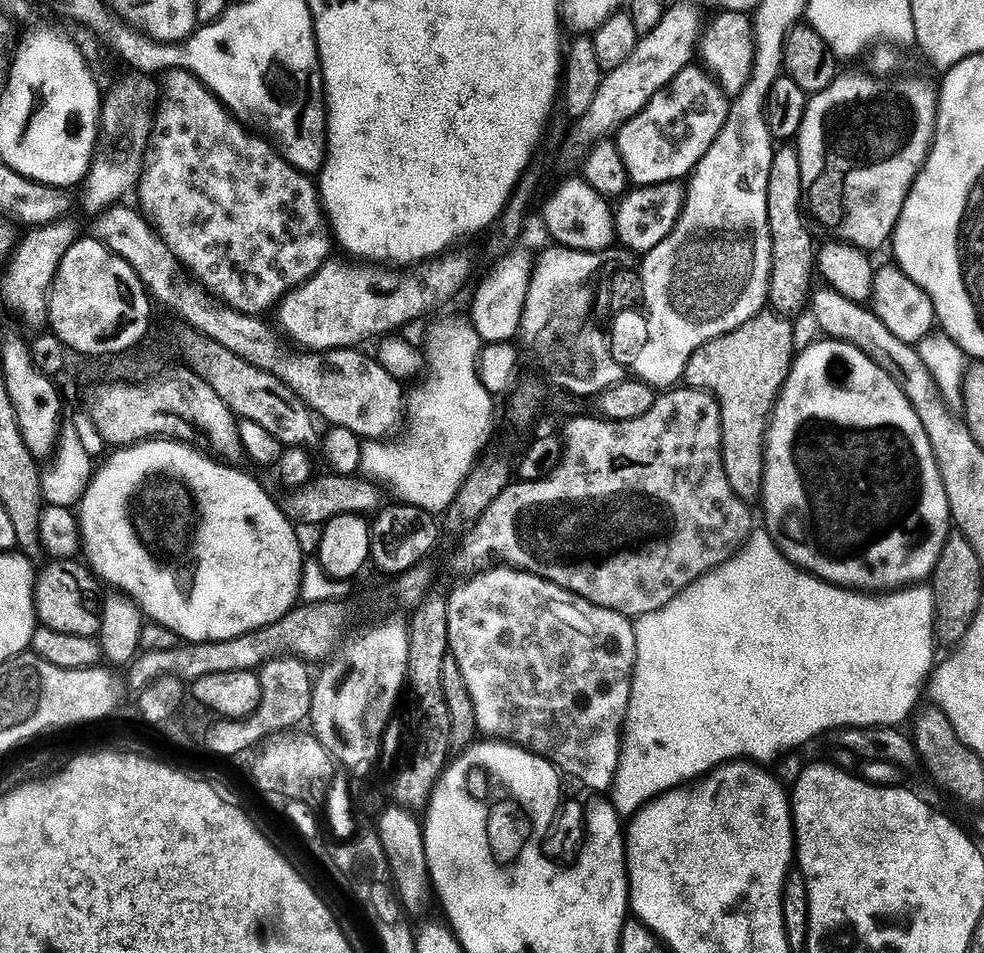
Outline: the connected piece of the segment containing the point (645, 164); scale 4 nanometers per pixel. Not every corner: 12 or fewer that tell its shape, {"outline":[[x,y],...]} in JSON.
{"outline":[[684,68],[614,143],[633,185],[691,177],[729,97]]}

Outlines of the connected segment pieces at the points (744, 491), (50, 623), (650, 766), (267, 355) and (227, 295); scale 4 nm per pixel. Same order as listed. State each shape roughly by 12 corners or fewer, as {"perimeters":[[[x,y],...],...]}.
{"perimeters":[[[776,310],[702,345],[687,387],[720,406],[734,494],[762,492],[770,417],[798,352]],[[51,559],[36,579],[39,623],[97,637],[97,577]],[[767,530],[635,621],[610,800],[903,725],[928,586]],[[356,348],[250,357],[332,428],[384,442],[405,385]],[[167,73],[138,195],[245,314],[328,257],[311,175]]]}

